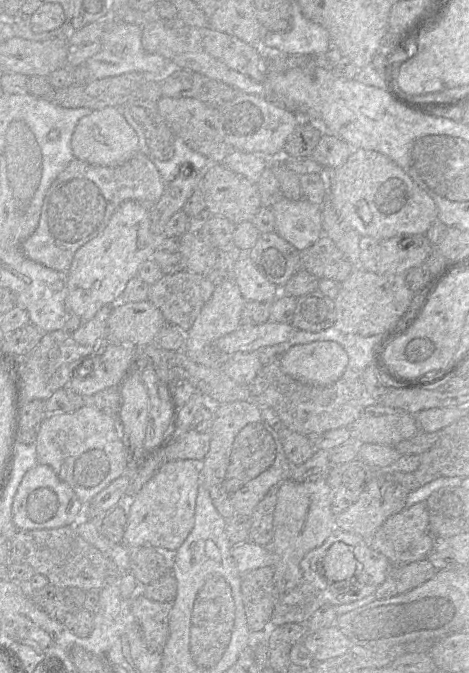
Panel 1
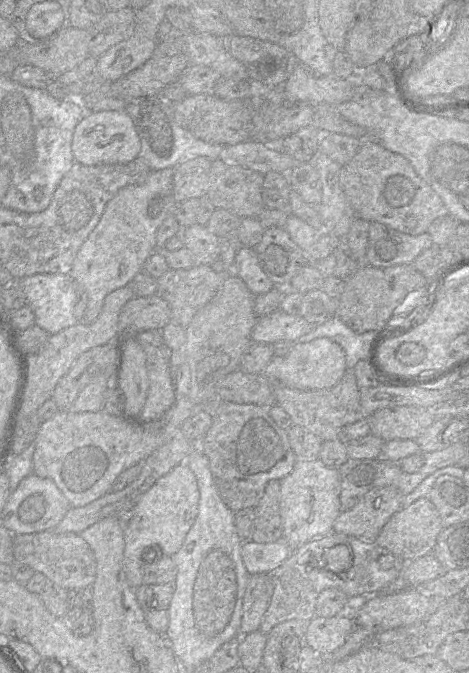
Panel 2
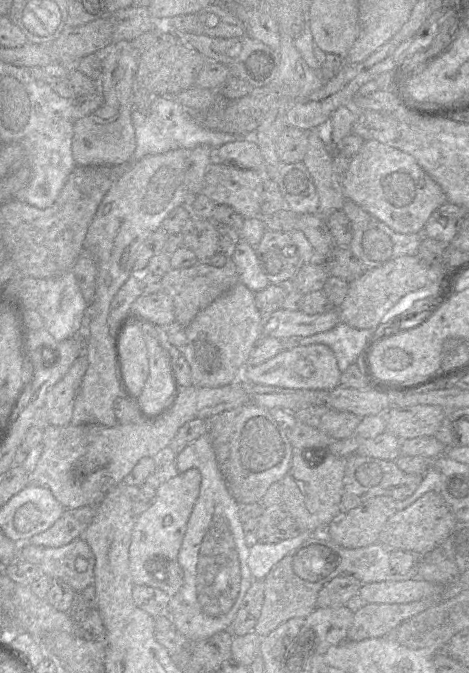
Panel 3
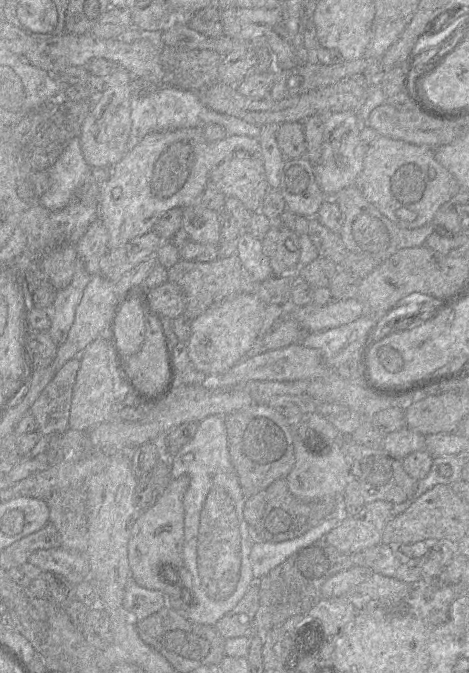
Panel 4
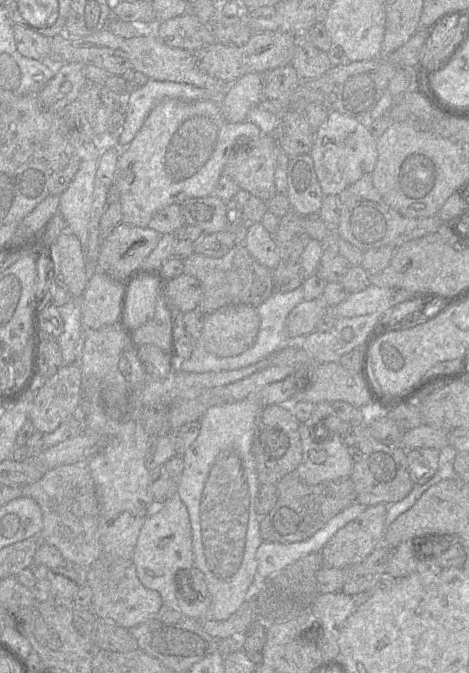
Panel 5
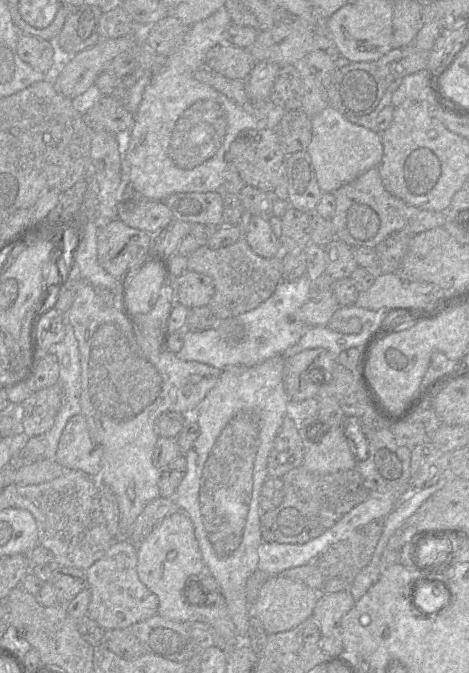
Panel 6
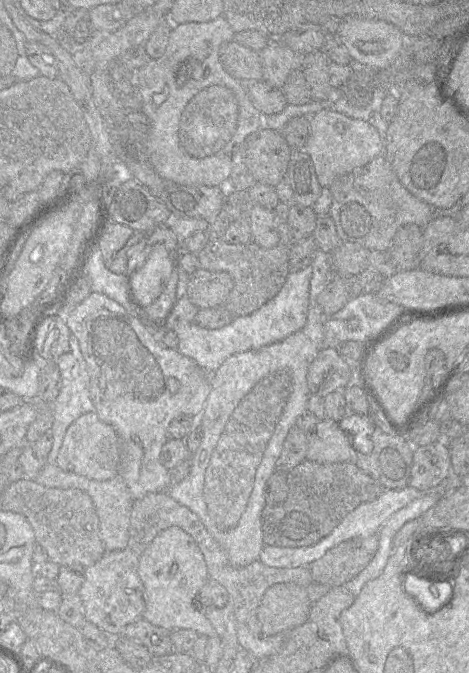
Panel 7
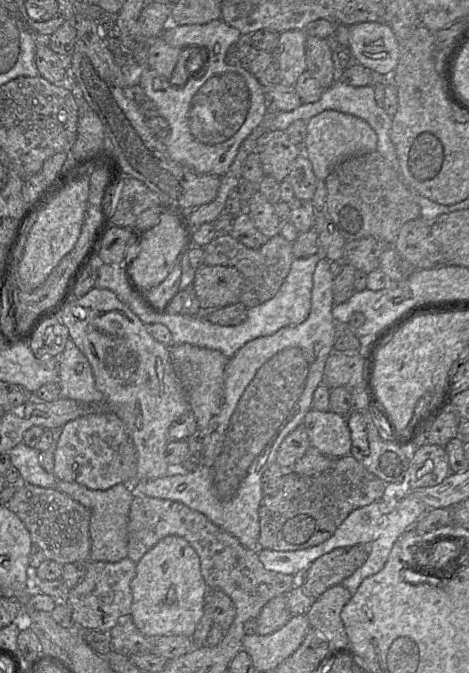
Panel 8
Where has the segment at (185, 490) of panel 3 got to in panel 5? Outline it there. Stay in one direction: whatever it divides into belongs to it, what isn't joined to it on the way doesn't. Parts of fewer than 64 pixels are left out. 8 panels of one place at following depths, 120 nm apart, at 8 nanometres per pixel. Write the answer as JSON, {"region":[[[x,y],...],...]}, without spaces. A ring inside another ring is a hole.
{"region":[[[177,495],[156,507],[146,518],[133,551],[132,562],[139,581],[147,589],[160,594],[164,608],[177,609],[177,587],[184,580],[182,576],[185,574],[183,571],[177,576],[177,571],[194,566],[190,518],[186,506]]]}

